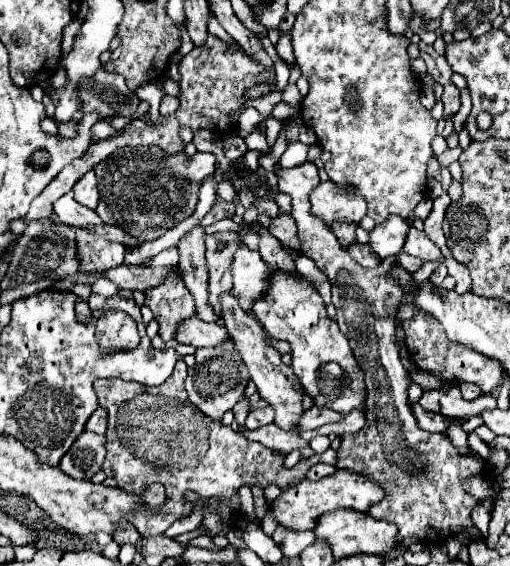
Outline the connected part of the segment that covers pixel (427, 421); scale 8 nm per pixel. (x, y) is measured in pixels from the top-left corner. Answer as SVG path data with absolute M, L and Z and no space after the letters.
M414 404L412 408L414 408L414 414L416 414L416 420L418 420L420 428L422 428L422 430L428 430L428 432L440 432L440 434L446 436L446 430L448 430L448 426L450 426L454 420L458 420L458 424L464 424L464 422L466 422L464 418L446 418L446 416L442 416L442 414L428 412L428 410L424 410L424 408L418 406L418 404Z

